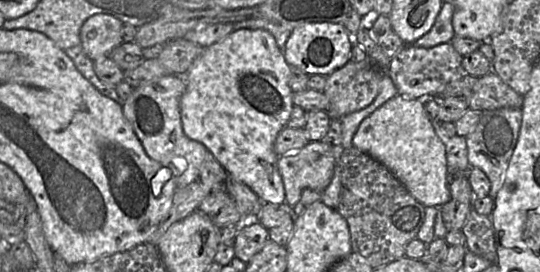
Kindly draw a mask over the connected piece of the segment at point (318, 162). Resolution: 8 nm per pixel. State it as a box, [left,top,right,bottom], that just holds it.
[277,140,334,207]

